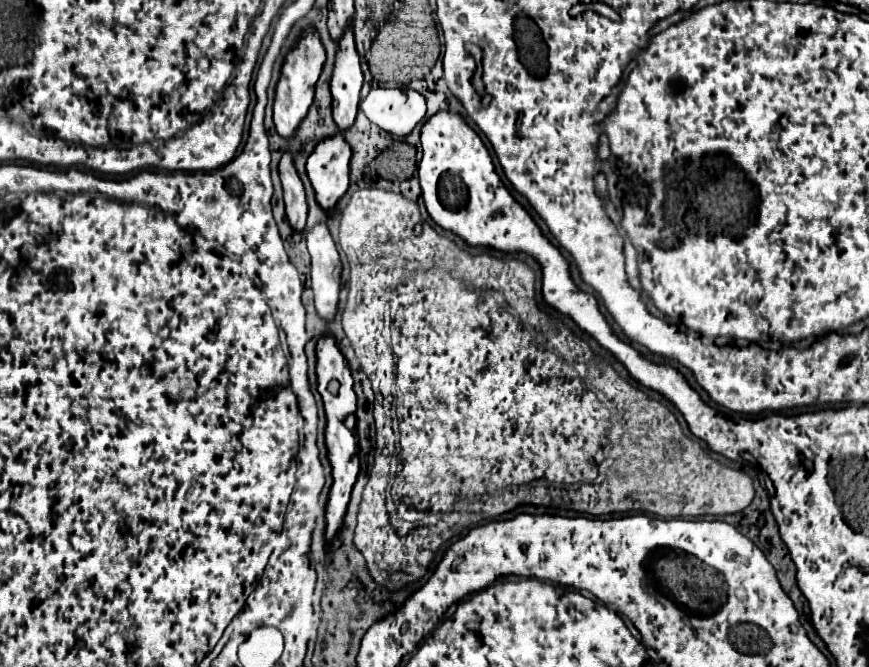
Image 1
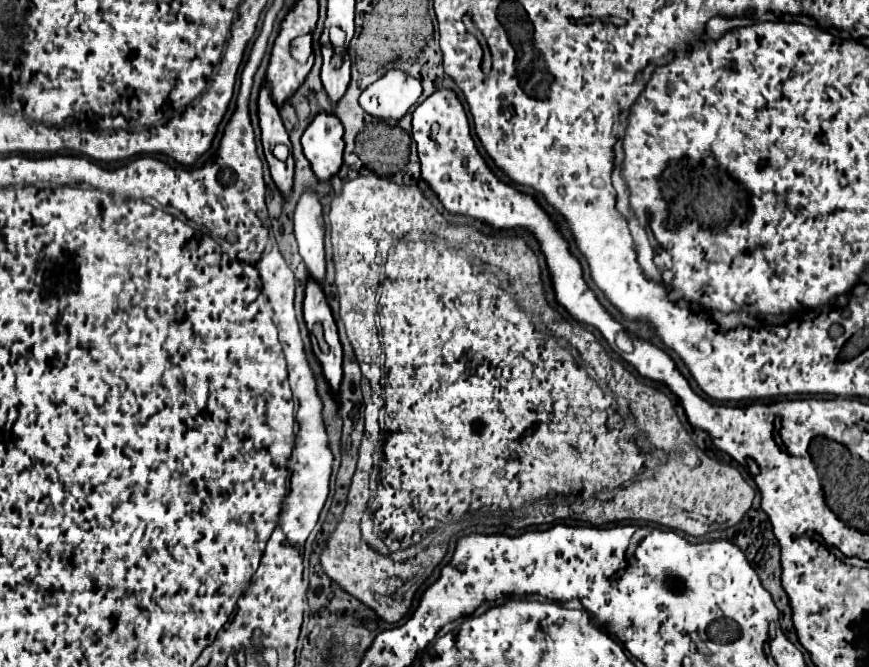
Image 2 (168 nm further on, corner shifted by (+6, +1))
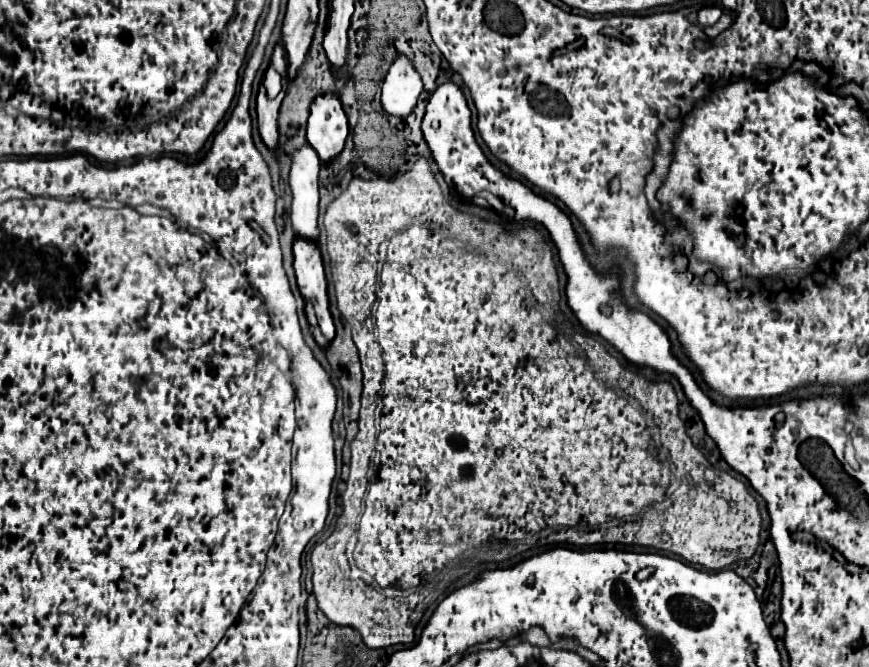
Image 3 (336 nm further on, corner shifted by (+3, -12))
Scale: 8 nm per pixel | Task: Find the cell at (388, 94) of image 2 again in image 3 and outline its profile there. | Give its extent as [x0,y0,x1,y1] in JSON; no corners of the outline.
[381,56,423,118]

